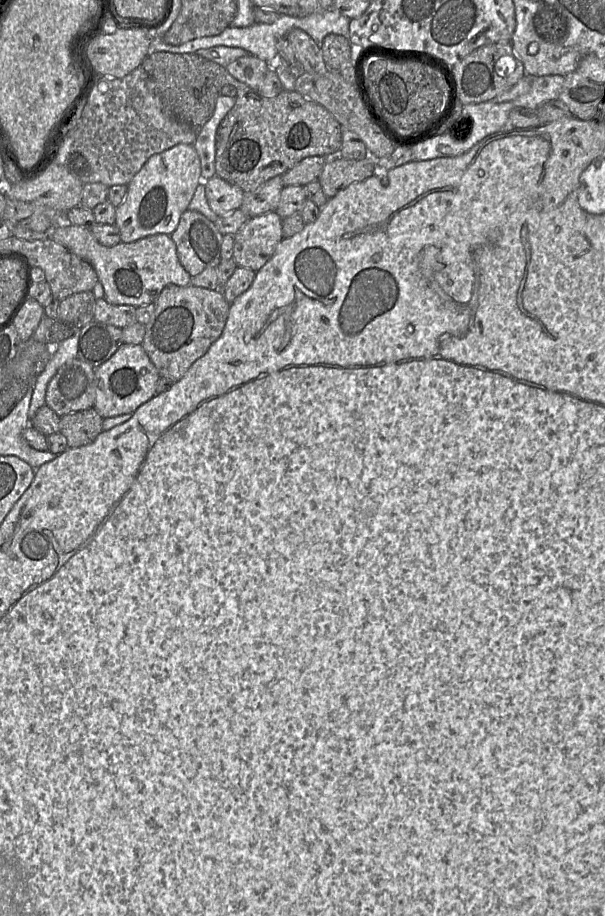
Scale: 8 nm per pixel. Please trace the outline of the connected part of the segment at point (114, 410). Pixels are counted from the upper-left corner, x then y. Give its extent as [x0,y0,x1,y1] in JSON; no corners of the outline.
[94,343,159,418]

